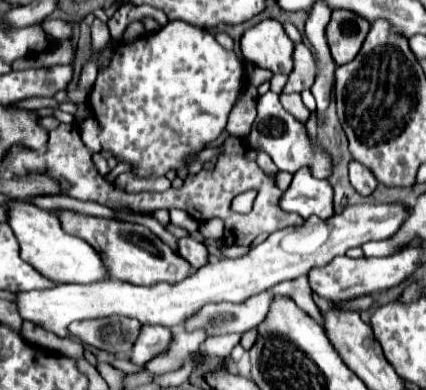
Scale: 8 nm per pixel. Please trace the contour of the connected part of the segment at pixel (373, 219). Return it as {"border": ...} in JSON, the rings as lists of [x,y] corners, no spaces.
{"border":[[[351,204],[341,214],[321,220],[311,216],[303,226],[283,228],[273,234],[259,246],[251,248],[249,254],[241,258],[223,258],[215,264],[209,262],[197,272],[193,272],[185,282],[157,286],[135,286],[121,280],[101,280],[89,286],[81,284],[57,284],[47,290],[21,292],[17,296],[17,308],[23,320],[41,324],[45,330],[67,338],[67,326],[75,320],[95,320],[109,316],[127,316],[137,318],[141,324],[155,324],[175,328],[183,320],[193,316],[201,306],[209,302],[245,302],[249,296],[267,292],[275,284],[307,276],[309,270],[327,266],[335,256],[343,256],[349,248],[361,246],[369,240],[387,240],[397,234],[401,224],[407,218],[405,204]]]}

